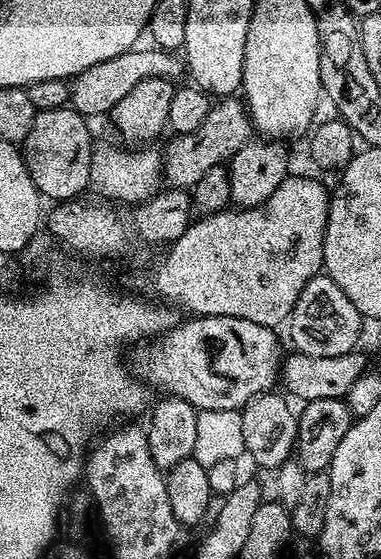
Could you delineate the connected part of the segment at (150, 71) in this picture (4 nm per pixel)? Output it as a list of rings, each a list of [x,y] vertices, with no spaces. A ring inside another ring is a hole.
[[[135,46],[124,54],[116,54],[116,58],[108,58],[108,62],[96,62],[96,66],[88,66],[79,76],[69,81],[70,104],[81,116],[93,118],[93,116],[105,117],[127,94],[144,78],[164,78],[177,81],[178,75],[183,75],[184,60],[181,55],[170,50],[163,50],[157,46],[142,48]]]

